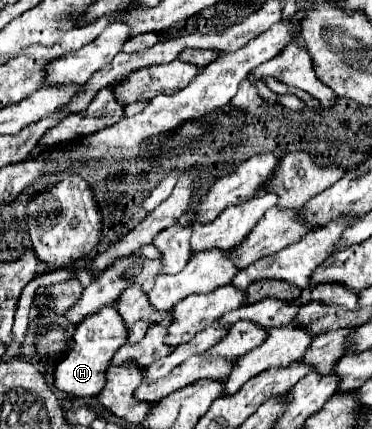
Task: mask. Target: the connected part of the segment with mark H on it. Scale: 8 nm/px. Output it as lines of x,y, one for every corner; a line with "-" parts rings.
113,305
101,309
95,315
89,315
81,325
77,325
69,353
65,353
53,367
53,385
71,397
95,397
105,385
105,371
109,367
109,361
117,349
125,345
125,337
127,329

